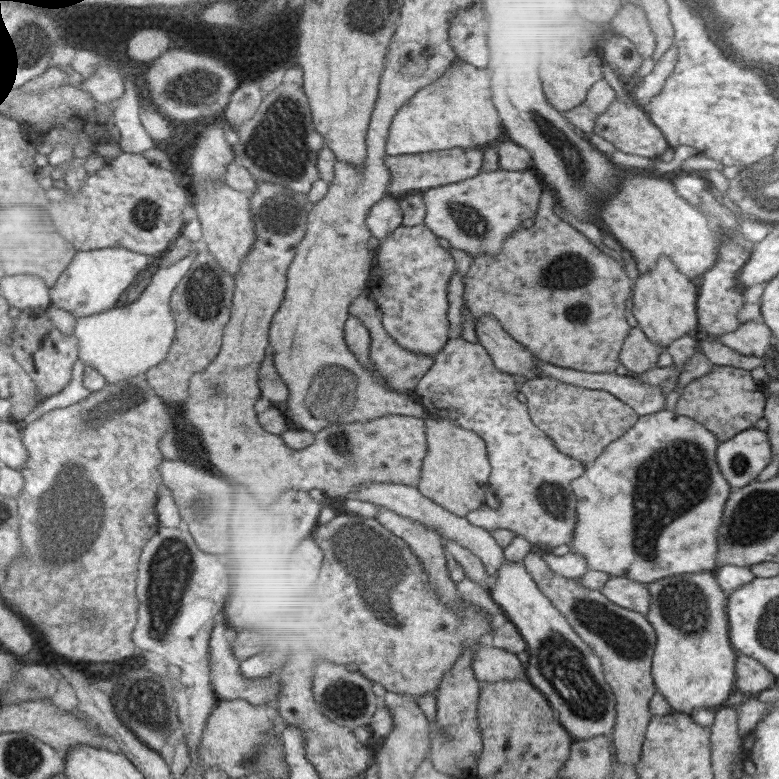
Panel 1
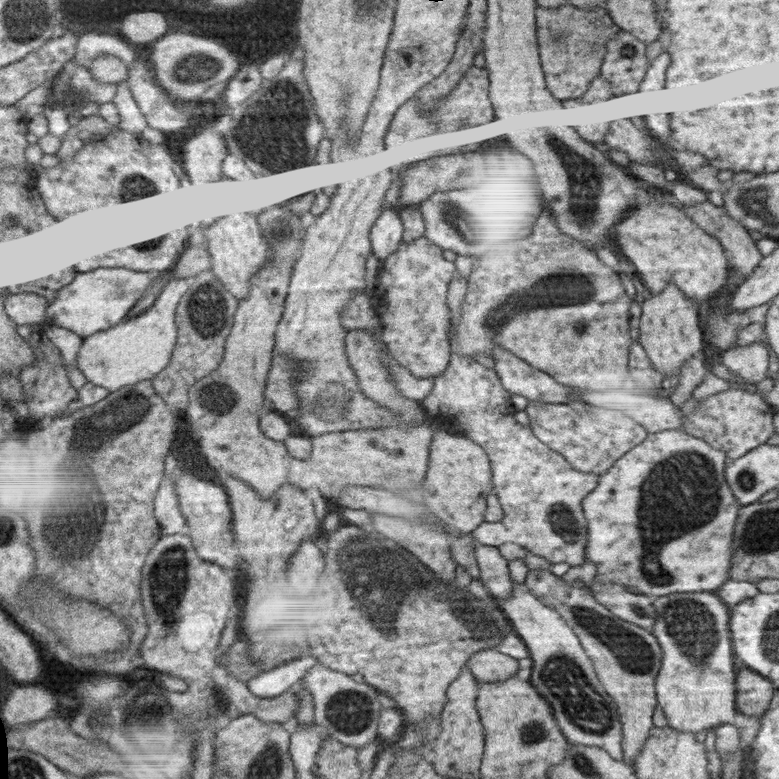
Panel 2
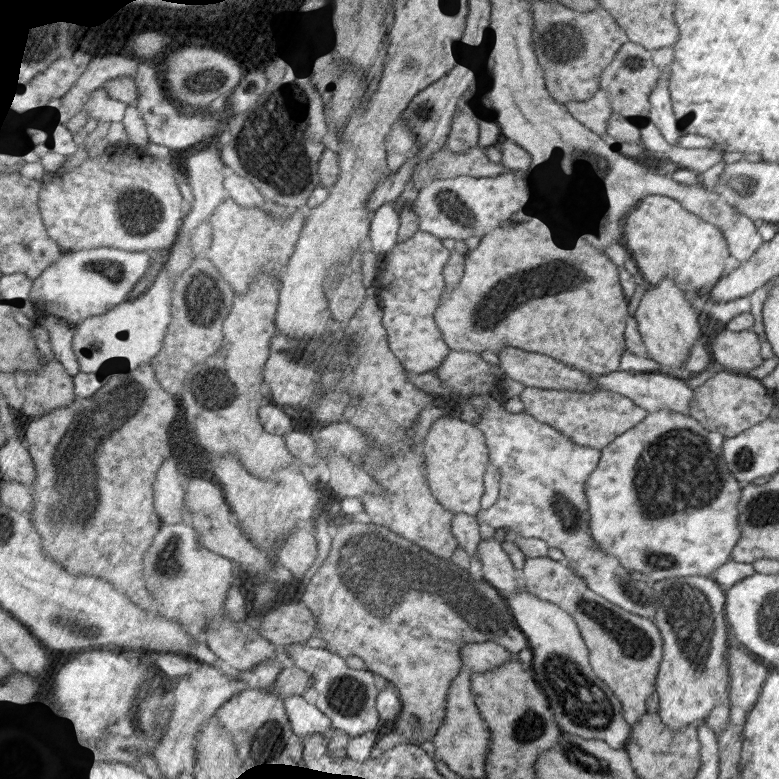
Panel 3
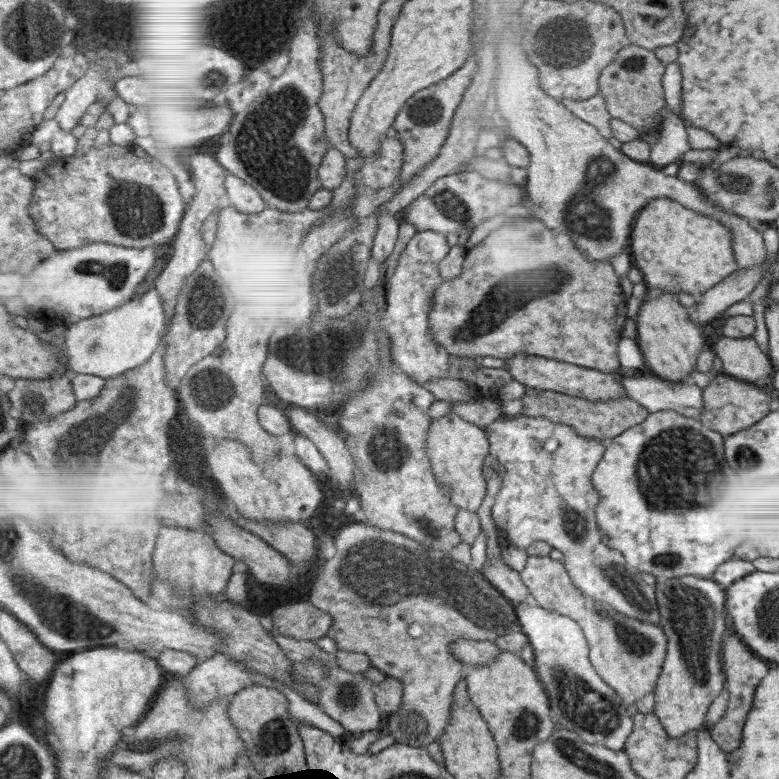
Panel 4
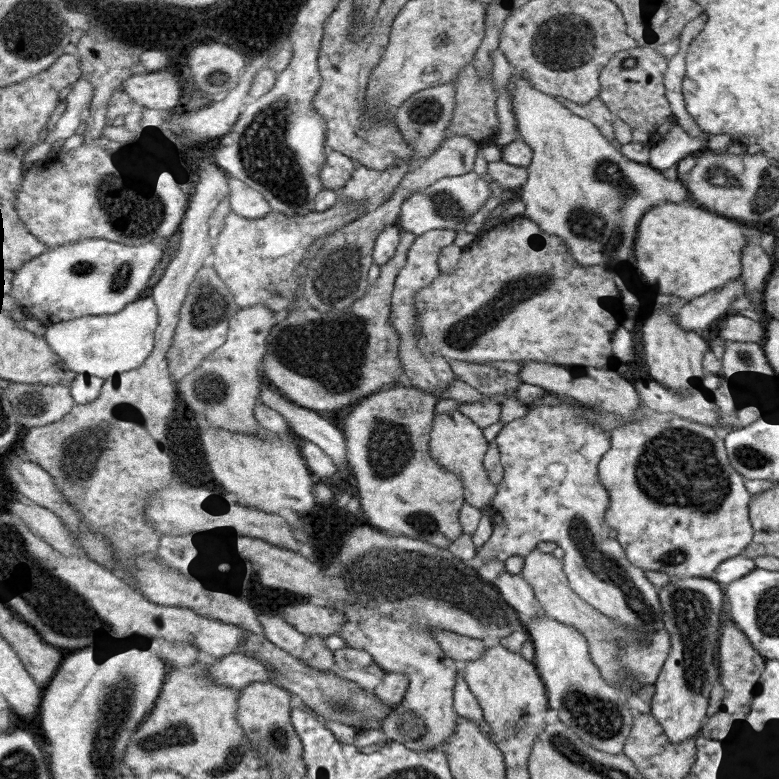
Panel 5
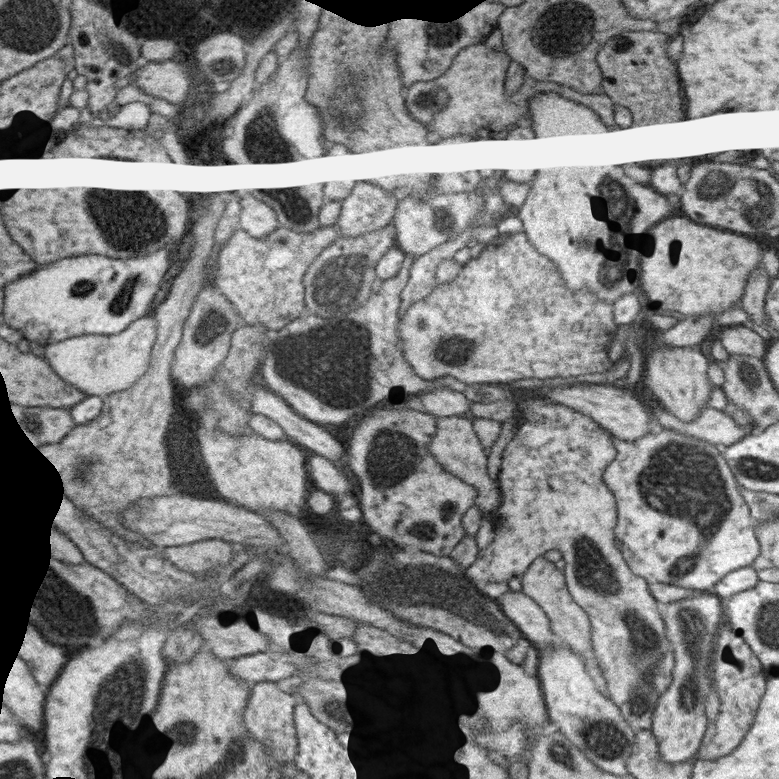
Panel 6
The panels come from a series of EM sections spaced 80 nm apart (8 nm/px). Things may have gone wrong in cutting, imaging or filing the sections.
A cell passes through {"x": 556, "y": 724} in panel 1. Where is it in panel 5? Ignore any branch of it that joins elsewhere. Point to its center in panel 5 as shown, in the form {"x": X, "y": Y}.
{"x": 509, "y": 691}

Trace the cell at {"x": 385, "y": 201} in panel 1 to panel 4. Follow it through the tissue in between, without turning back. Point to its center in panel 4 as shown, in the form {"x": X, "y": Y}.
{"x": 386, "y": 233}

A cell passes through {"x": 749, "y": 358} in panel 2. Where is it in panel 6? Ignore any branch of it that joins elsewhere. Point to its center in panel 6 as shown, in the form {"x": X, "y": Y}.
{"x": 747, "y": 383}

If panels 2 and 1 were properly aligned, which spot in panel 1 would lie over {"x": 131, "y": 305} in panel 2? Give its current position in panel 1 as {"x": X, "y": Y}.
{"x": 127, "y": 288}

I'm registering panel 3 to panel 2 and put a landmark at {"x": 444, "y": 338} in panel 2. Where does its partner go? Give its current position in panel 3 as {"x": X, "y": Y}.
{"x": 441, "y": 325}

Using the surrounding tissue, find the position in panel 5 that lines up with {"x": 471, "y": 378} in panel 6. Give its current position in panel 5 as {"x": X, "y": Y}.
{"x": 470, "y": 362}

